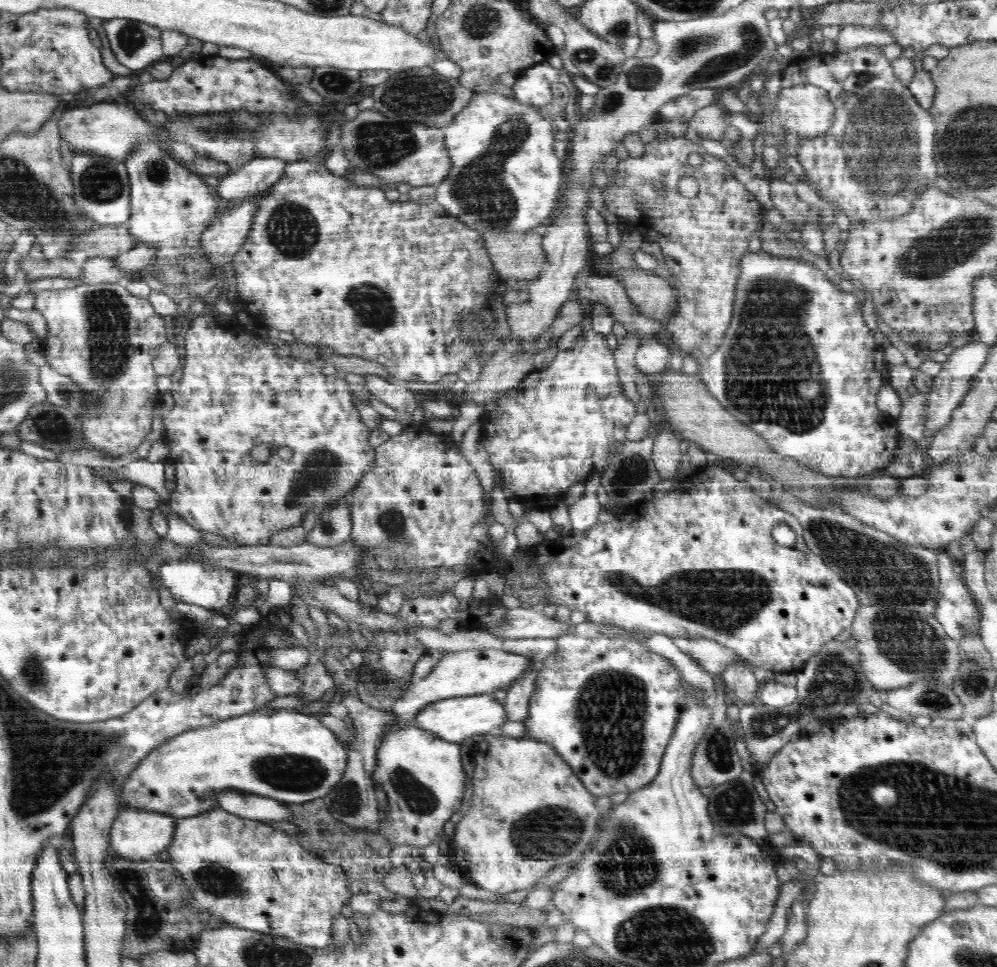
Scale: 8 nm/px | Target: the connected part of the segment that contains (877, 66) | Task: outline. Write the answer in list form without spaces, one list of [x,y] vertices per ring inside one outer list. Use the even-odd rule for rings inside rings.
[[[873,45],[858,46],[848,52],[834,52],[834,54],[827,54],[826,52],[818,51],[812,54],[812,56],[798,56],[791,57],[788,66],[780,72],[782,76],[782,88],[791,88],[797,85],[812,84],[823,89],[832,101],[835,107],[835,120],[832,124],[832,128],[828,132],[815,136],[814,138],[799,137],[798,148],[793,151],[798,162],[804,168],[806,173],[806,180],[810,184],[816,186],[817,195],[820,196],[824,201],[829,202],[832,206],[840,208],[842,214],[846,214],[850,218],[851,222],[866,222],[866,220],[888,220],[888,218],[898,218],[898,216],[904,216],[912,210],[914,206],[914,200],[916,196],[924,190],[924,186],[932,186],[936,184],[936,164],[932,160],[932,152],[934,152],[934,144],[936,144],[936,124],[934,123],[932,114],[926,108],[920,106],[920,103],[914,99],[912,92],[906,84],[900,83],[900,80],[894,75],[891,62],[888,58],[885,58],[879,53],[879,48]],[[856,74],[860,82],[860,88],[854,92],[854,94],[847,94],[844,90],[844,80],[848,79],[848,76]]]

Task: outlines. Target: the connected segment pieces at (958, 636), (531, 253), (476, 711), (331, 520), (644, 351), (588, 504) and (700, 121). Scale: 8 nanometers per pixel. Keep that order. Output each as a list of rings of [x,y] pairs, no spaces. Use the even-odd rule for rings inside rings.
[[[941,550],[938,561],[940,587],[934,616],[946,634],[959,644],[966,632],[979,635],[980,609],[964,579],[953,572],[954,559]]]
[[[537,230],[530,232],[490,232],[482,234],[484,247],[488,251],[493,267],[497,270],[499,279],[514,279],[517,282],[522,280],[534,281],[542,273],[542,266],[547,256],[542,245],[542,238]]]
[[[476,694],[476,696],[462,696],[446,698],[424,707],[414,718],[414,725],[422,730],[433,732],[438,738],[446,742],[464,743],[464,740],[477,740],[491,731],[498,731],[507,721],[504,705],[494,699],[493,694]]]
[[[344,496],[320,512],[315,528],[307,532],[305,542],[321,548],[336,547],[351,540],[351,535],[351,503],[348,496]]]
[[[642,339],[635,354],[636,366],[640,372],[650,377],[667,372],[668,361],[674,351],[674,348],[658,339]]]
[[[594,471],[585,484],[585,493],[574,504],[569,506],[570,527],[574,533],[584,533],[597,526],[598,516],[602,505],[596,499],[596,488],[600,486],[600,474]]]
[[[712,103],[698,110],[688,125],[692,127],[702,139],[722,140],[727,128],[728,111],[720,103]]]

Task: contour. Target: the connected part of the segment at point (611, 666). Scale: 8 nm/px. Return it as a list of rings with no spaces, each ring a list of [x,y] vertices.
[[[589,619],[584,623],[570,623],[570,625],[572,625],[570,632],[556,638],[558,650],[542,664],[542,670],[536,677],[533,696],[529,697],[528,714],[523,720],[526,726],[524,737],[551,744],[595,798],[598,798],[598,796],[610,797],[612,794],[618,794],[618,792],[636,792],[636,790],[644,788],[646,784],[650,784],[660,772],[663,754],[676,726],[680,709],[683,709],[685,696],[688,695],[680,683],[681,674],[670,665],[668,659],[650,652],[645,646],[641,645],[639,640],[644,634],[639,630],[626,630],[613,624],[598,624]]]

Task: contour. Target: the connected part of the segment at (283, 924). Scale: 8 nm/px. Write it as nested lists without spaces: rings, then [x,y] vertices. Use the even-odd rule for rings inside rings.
[[[219,808],[188,818],[176,818],[174,825],[176,830],[166,850],[172,866],[188,885],[188,905],[192,909],[219,914],[230,926],[288,938],[298,944],[322,949],[332,944],[334,918],[344,912],[353,895],[341,866],[329,865],[281,830]]]

